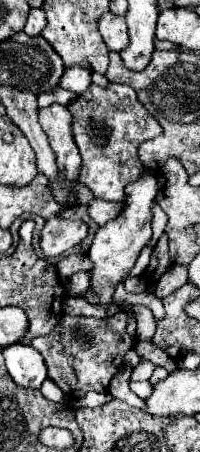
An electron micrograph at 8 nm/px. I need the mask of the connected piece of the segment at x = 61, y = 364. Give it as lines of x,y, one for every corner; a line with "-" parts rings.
63,314
59,324
47,336
31,340
31,346
39,350
45,358
49,378
65,392
69,398
81,398
89,390
107,392
109,382
117,368
123,364
125,354
135,346
135,338
127,334
127,316
115,314
105,320
87,316

